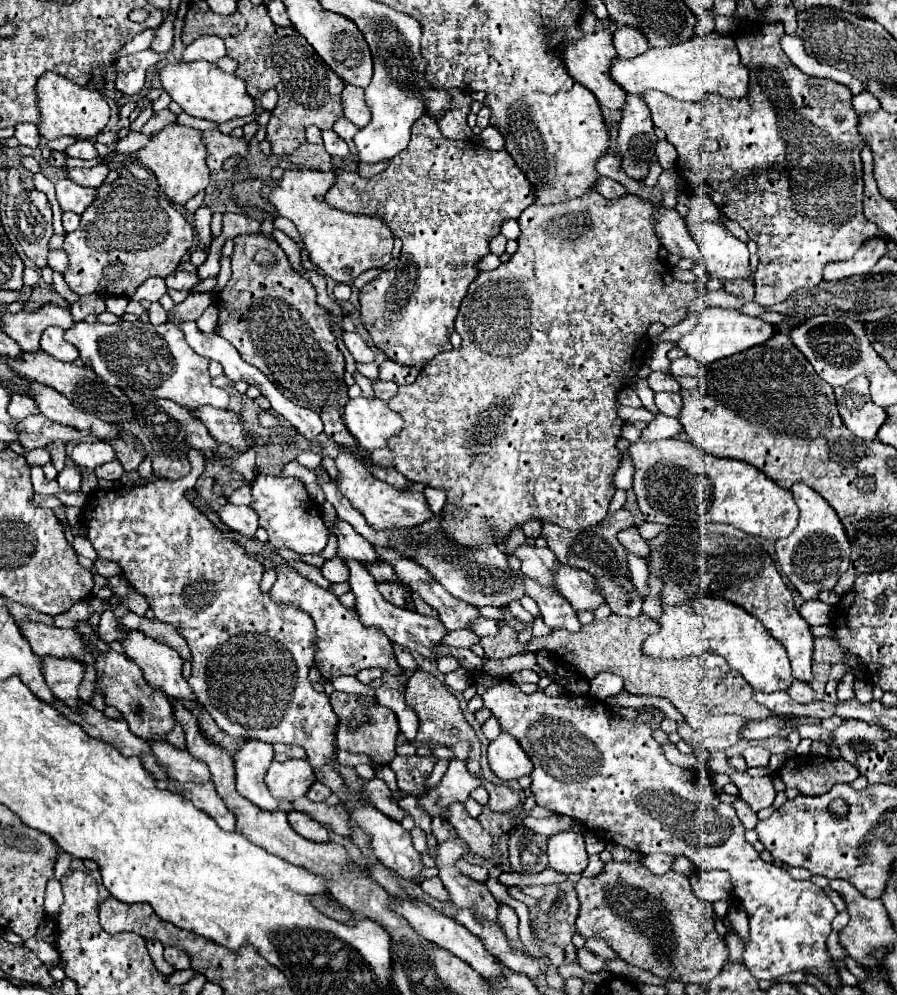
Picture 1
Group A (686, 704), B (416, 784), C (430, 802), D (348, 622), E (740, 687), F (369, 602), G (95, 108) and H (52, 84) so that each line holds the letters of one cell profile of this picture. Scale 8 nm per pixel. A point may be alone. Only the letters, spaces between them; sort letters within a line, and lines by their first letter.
A E
B
C
D
F
G H

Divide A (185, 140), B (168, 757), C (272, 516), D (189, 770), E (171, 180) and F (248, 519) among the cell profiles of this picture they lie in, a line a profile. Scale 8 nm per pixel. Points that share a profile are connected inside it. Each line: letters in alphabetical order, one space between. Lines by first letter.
A E
B D
C
F

